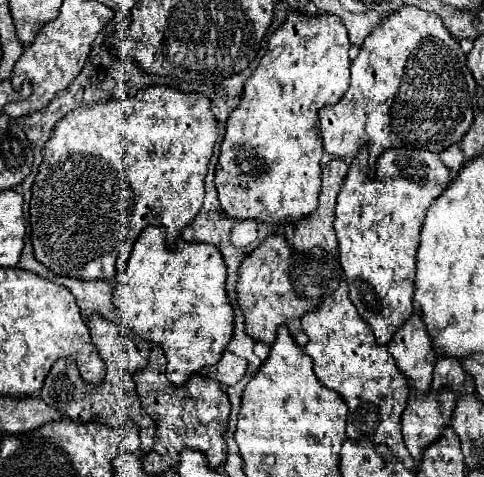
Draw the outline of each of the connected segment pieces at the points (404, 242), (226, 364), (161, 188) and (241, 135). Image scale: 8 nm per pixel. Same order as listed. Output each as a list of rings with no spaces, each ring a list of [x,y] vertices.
[[[364,148],[344,178],[334,220],[338,258],[350,288],[350,300],[360,318],[368,322],[380,346],[386,346],[414,312],[412,296],[420,230],[426,210],[450,182],[450,170],[438,154],[408,148],[386,150],[376,162],[374,178],[368,174],[368,154]]]
[[[224,350],[220,362],[216,366],[208,366],[208,368],[202,368],[200,374],[212,378],[212,380],[218,380],[220,384],[224,386],[232,386],[236,382],[242,380],[242,376],[246,374],[246,360],[244,358],[238,358],[236,354]]]
[[[152,86],[146,90],[138,90],[136,96],[126,98],[126,100],[108,100],[108,102],[98,102],[94,106],[74,110],[68,114],[64,120],[58,122],[54,128],[54,136],[44,144],[44,160],[38,168],[34,186],[32,186],[32,202],[30,202],[30,238],[34,246],[34,256],[38,262],[42,262],[52,274],[68,276],[68,278],[84,278],[84,280],[112,280],[116,276],[116,258],[124,252],[130,252],[136,238],[146,226],[164,226],[166,228],[166,244],[172,246],[182,230],[192,222],[192,218],[198,214],[204,198],[204,176],[206,168],[216,144],[216,118],[210,110],[210,100],[202,94],[184,94],[174,88],[166,86]]]
[[[290,12],[288,20],[268,40],[268,52],[260,66],[248,78],[240,106],[226,122],[226,136],[222,140],[220,158],[216,164],[214,184],[218,200],[226,216],[238,220],[258,220],[266,224],[300,222],[312,214],[320,196],[320,158],[324,154],[318,128],[318,111],[326,105],[336,104],[350,84],[350,40],[338,16],[316,14],[304,16]]]

